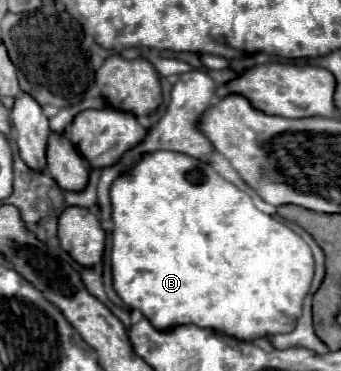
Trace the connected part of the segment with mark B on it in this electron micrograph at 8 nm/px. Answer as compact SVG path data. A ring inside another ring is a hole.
M153 151L145 153L135 165L131 165L127 171L123 171L111 185L111 219L113 219L113 251L111 251L111 267L113 267L113 287L117 295L123 299L125 305L139 309L157 329L169 329L175 325L197 325L221 331L225 335L253 341L263 335L277 335L277 333L289 333L295 327L295 321L301 317L303 297L309 291L311 279L313 279L313 255L309 245L291 231L285 223L277 221L275 217L261 213L251 197L245 191L239 191L235 185L227 183L219 173L211 169L211 165L193 159L183 153L173 151Z

